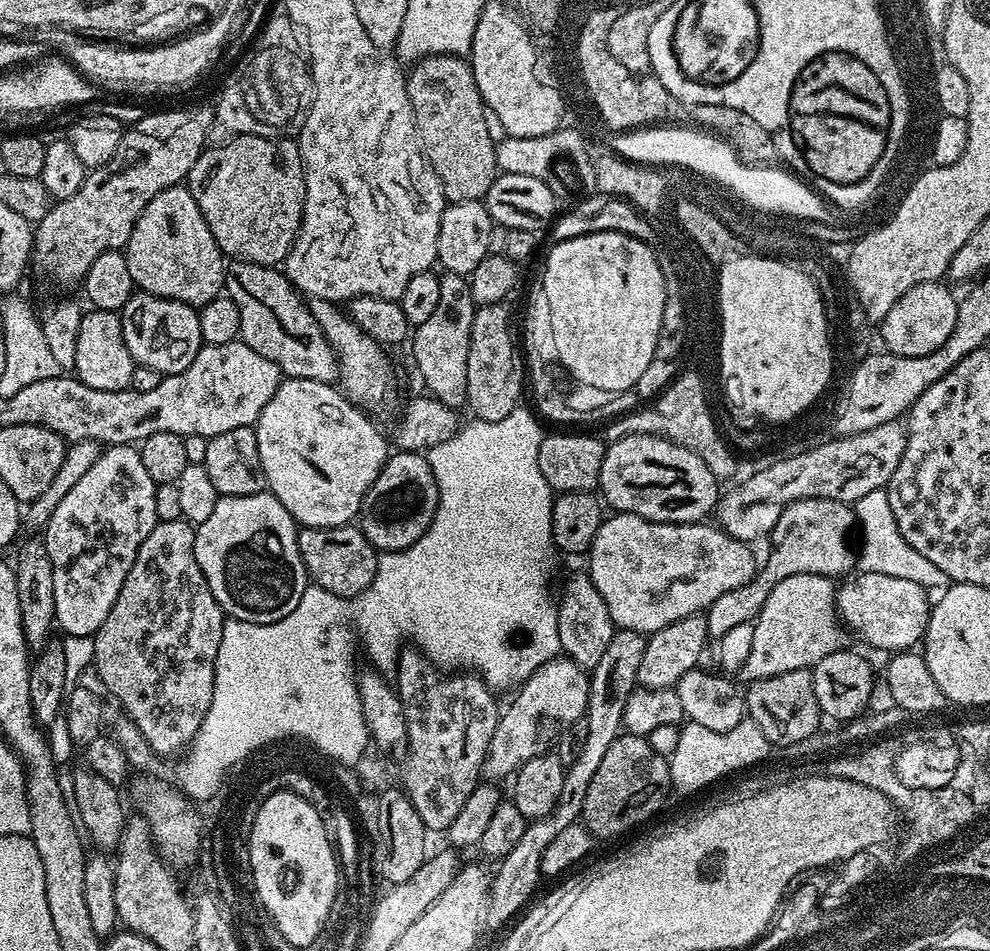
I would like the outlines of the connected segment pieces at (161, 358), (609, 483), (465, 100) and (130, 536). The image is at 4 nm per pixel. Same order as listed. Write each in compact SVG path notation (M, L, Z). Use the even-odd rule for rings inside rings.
M137 291L125 302L119 314L122 338L133 361L150 366L150 370L158 370L161 377L173 376L186 370L186 366L194 362L204 344L202 331L199 330L200 313L193 305Z
M623 436L604 449L598 492L603 503L616 512L629 512L659 524L694 524L703 521L707 517L704 515L717 507L722 488L698 454L660 436Z
M424 56L421 60L415 61L411 68L406 79L410 106L414 110L416 119L416 135L428 167L432 169L432 173L442 186L445 201L448 204L471 200L483 201L484 195L490 190L498 175L497 141L490 138L488 129L490 116L474 82L471 63L458 56Z
M114 444L101 451L98 462L74 482L70 494L50 514L50 522L42 529L42 535L54 570L56 624L64 636L95 637L102 622L106 622L106 614L110 614L110 606L114 606L114 598L118 598L118 590L122 590L122 582L126 582L126 574L130 574L142 542L146 542L158 522L154 514L156 485L150 474L146 474L146 466L142 466L139 451L133 445Z

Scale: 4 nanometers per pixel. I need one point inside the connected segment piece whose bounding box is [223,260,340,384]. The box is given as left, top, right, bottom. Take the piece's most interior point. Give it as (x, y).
(275, 321)

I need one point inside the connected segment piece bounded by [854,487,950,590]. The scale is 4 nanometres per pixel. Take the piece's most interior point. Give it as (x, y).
(882, 550)

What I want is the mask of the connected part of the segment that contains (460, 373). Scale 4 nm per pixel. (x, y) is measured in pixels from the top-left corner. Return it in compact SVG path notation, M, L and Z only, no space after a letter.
M444 272L438 286L438 307L426 322L415 325L410 336L412 360L424 379L427 395L446 406L460 410L467 405L466 354L470 354L470 326L478 305L470 294L467 276Z

